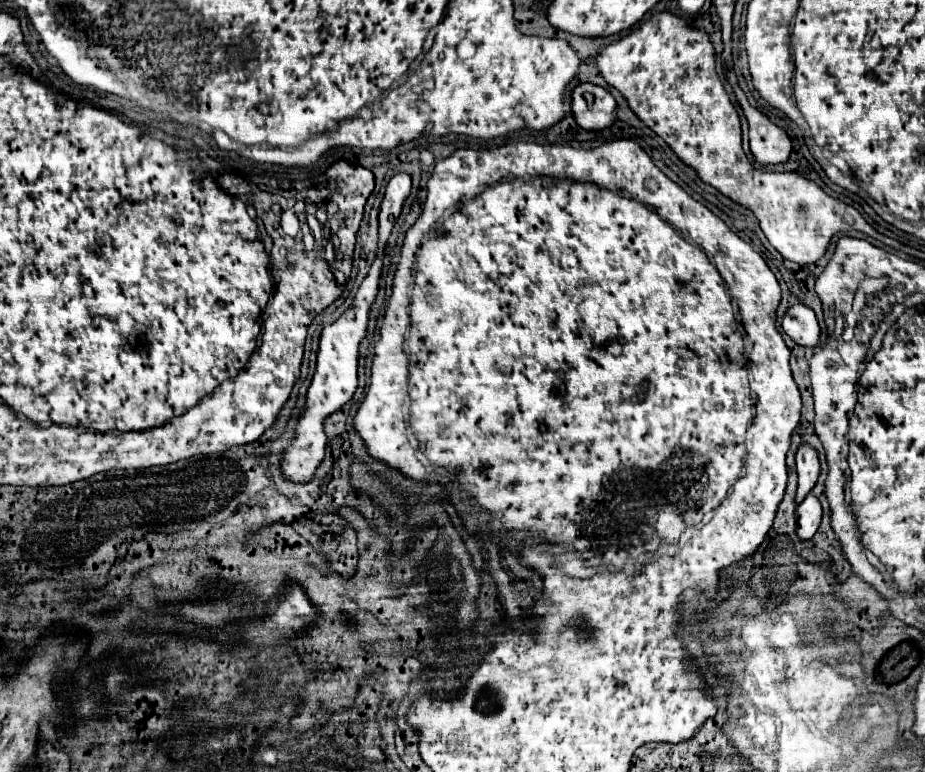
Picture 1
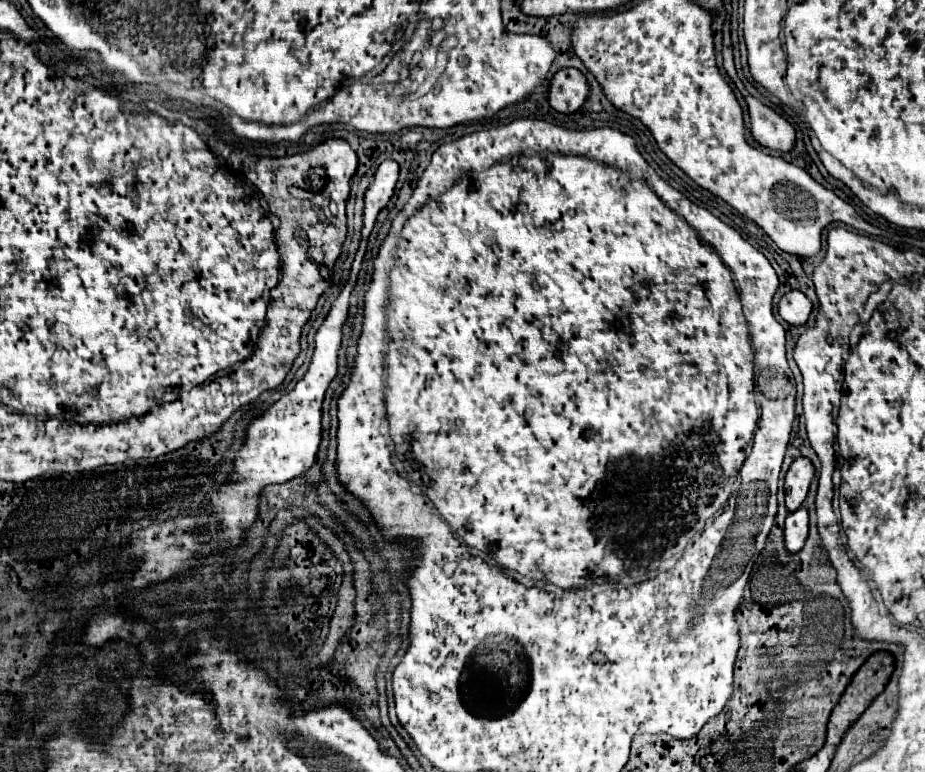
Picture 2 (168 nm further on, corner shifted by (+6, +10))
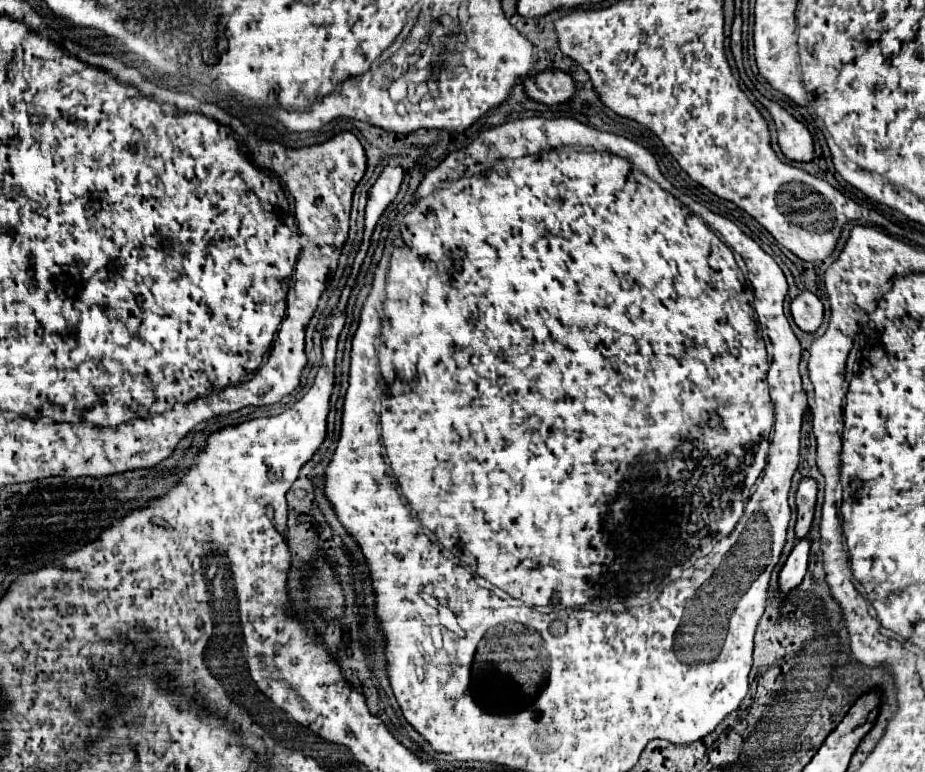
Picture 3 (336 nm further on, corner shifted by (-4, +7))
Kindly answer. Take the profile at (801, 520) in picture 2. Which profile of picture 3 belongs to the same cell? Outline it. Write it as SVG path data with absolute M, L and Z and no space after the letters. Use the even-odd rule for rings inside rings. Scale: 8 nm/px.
M802 537L796 541L786 565L780 571L780 591L784 595L802 583L808 567L808 555L810 555L810 537Z

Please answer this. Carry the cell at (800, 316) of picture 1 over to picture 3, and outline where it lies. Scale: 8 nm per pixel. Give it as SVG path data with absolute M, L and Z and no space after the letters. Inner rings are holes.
M804 291L800 293L792 305L790 305L790 311L792 311L792 319L794 323L806 331L806 333L814 333L820 323L822 323L822 317L824 317L824 307L822 307L822 301L810 293L810 291Z

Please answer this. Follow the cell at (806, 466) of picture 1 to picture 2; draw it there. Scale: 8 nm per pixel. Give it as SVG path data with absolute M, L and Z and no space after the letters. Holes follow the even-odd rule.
M796 458L786 474L786 508L788 512L794 512L802 506L802 502L806 500L810 482L814 478L814 466L808 458Z

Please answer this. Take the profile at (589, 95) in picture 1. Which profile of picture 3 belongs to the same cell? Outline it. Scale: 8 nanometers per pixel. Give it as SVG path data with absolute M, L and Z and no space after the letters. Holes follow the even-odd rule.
M544 71L536 77L524 79L524 87L528 97L532 97L538 103L544 105L556 105L566 103L576 93L576 81L566 71Z

